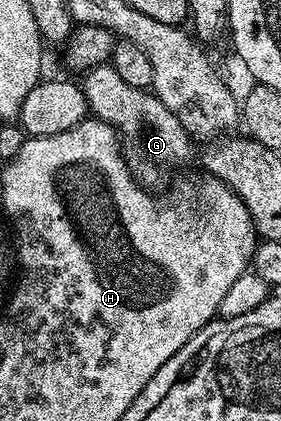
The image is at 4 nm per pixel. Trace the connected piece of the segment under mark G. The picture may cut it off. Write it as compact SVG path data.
M111 64L98 65L95 69L89 69L83 77L82 88L88 100L91 116L95 120L105 121L119 134L118 140L124 150L128 170L143 188L149 191L156 190L155 188L163 183L171 169L176 169L191 159L193 138L184 128L184 124L176 118L174 111L170 111L166 103L159 101L155 93L147 89L130 87L130 83L126 83L126 79L122 79L122 75L118 75L118 71L114 71Z

